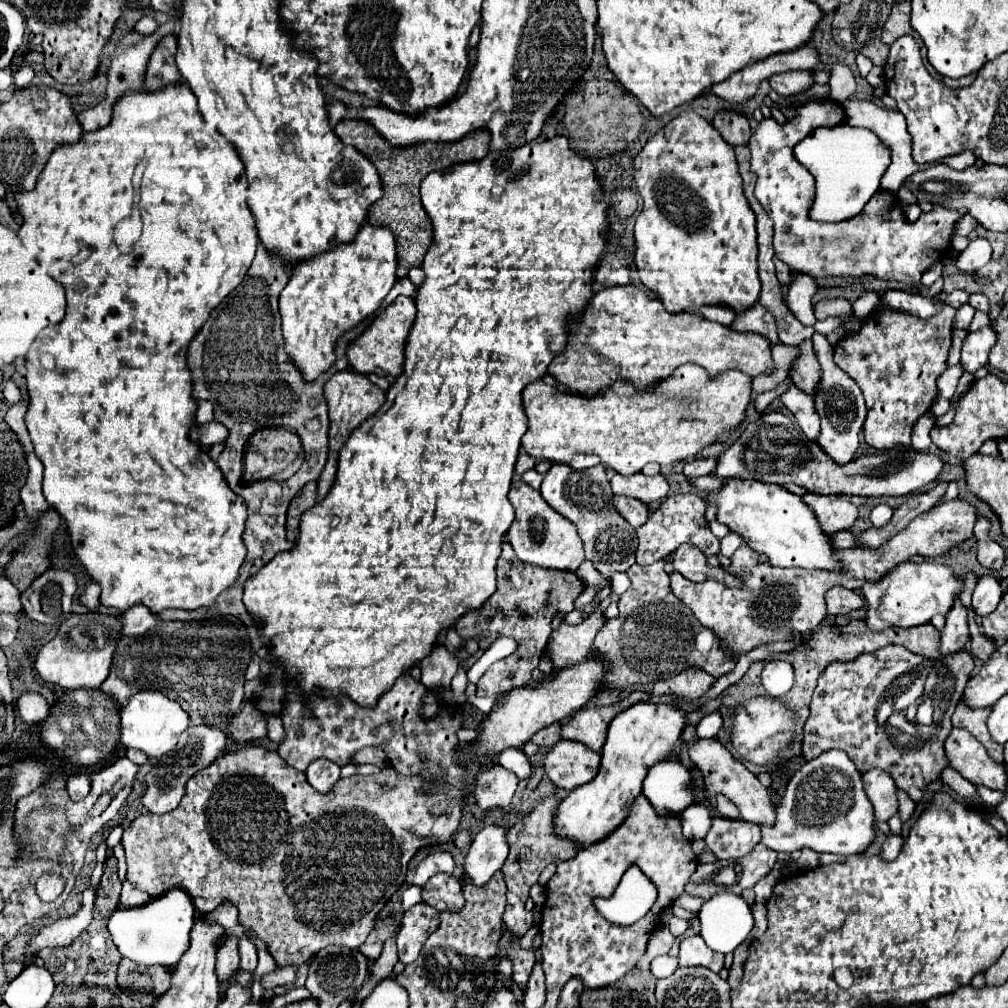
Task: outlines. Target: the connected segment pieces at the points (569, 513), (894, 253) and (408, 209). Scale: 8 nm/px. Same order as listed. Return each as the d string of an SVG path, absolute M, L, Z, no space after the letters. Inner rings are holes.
M553 463L543 477L541 497L557 513L577 525L579 537L583 539L585 557L593 561L595 569L599 569L605 577L609 577L613 571L625 571L635 563L637 535L635 529L623 517L619 517L611 505L613 491L605 477L603 465L595 465L591 469L573 469L569 465Z
M833 99L807 101L797 105L795 115L785 123L777 123L773 117L763 119L751 135L751 169L759 177L755 195L775 223L775 255L793 271L813 277L875 275L881 279L903 281L907 285L919 283L923 271L951 251L951 229L963 213L934 206L930 212L922 212L919 219L911 223L907 221L897 195L891 191L879 191L871 197L867 209L863 209L859 217L843 221L843 225L809 219L809 209L815 197L815 177L811 177L811 173L795 161L793 147L815 129L841 125L845 121L847 115L841 103Z
M343 119L335 125L335 133L347 145L357 147L367 159L375 163L381 175L381 183L383 183L383 197L369 207L367 219L373 225L391 227L395 241L397 241L397 259L399 259L397 275L407 277L407 271L411 267L419 267L423 263L423 257L433 241L431 221L419 199L419 185L423 177L427 177L431 171L439 171L453 163L483 159L489 153L491 133L487 129L475 129L467 133L461 141L451 141L451 143L429 143L427 141L427 143L417 143L417 145L407 145L407 147L393 147L387 139L383 139L383 135L377 133L377 129L373 129L371 123L363 119Z

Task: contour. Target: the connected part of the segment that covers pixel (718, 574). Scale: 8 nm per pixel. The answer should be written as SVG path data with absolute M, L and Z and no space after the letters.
M683 543L675 553L671 553L671 565L675 571L679 571L683 577L693 579L693 581L705 581L705 579L715 579L731 587L741 587L743 581L721 567L709 567L707 557L691 543Z

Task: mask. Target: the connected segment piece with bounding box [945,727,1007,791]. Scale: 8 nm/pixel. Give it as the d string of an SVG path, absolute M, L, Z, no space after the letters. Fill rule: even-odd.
M953 727L945 741L945 755L949 765L975 785L985 785L995 791L1005 791L1007 771L995 765L983 745L965 729Z

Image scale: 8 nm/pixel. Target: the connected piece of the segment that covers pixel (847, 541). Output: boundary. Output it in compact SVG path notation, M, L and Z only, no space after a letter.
M841 531L841 533L831 535L831 543L833 543L837 549L855 547L855 535L853 535L853 533L849 533L849 531Z

